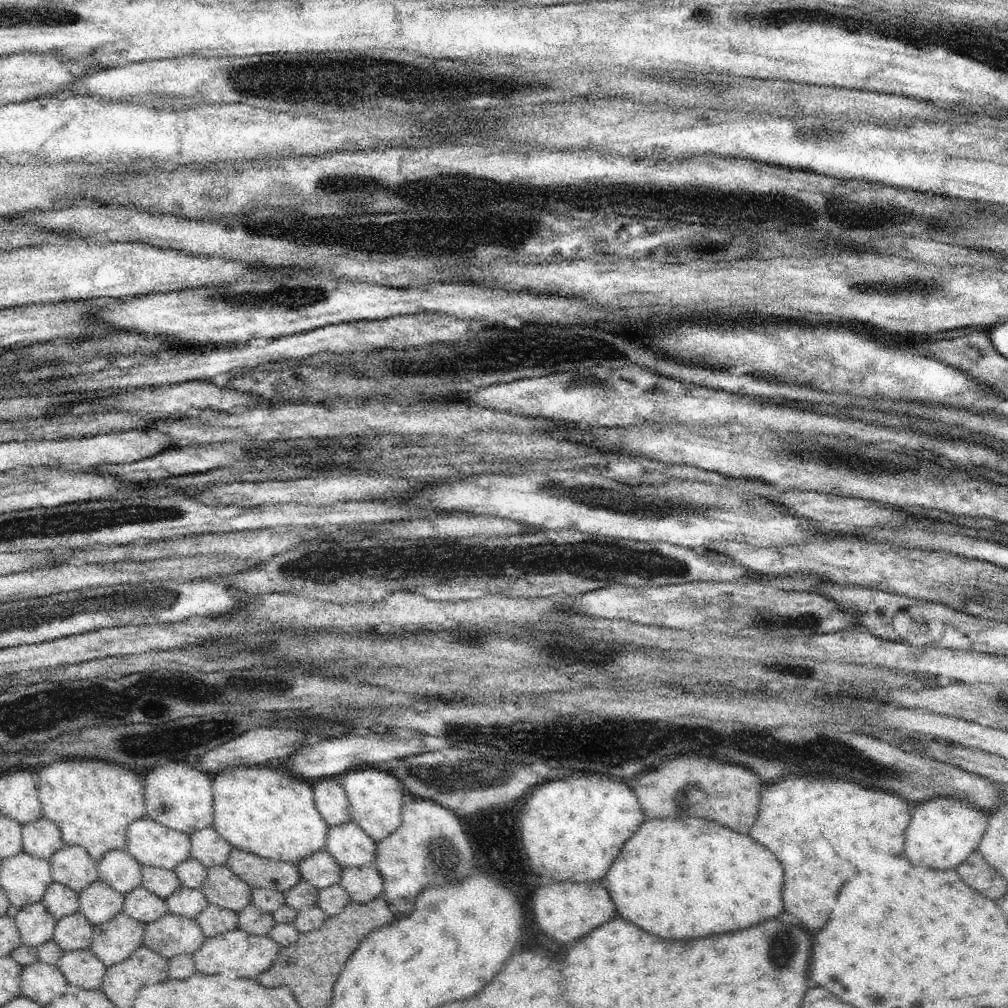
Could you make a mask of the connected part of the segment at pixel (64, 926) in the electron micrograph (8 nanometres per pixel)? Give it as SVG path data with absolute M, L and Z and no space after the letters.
M77 911L66 919L61 919L55 929L54 941L64 952L91 949L93 927Z

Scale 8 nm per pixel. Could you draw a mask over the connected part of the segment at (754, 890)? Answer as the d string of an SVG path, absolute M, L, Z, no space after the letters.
M698 816L654 819L640 824L603 880L602 886L610 892L624 920L664 940L692 940L746 930L770 918L778 918L782 912L784 870L776 856L750 836L730 832L730 828Z

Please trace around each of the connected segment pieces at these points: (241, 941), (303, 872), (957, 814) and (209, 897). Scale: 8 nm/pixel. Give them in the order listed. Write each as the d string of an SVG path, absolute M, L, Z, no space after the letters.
M238 928L232 933L207 938L200 951L197 951L192 958L196 970L202 974L219 975L229 980L257 979L264 970L268 971L272 964L275 964L280 950L280 946L272 938L248 935Z
M325 850L304 858L299 864L301 880L319 892L339 882L343 868Z
M949 797L917 804L906 830L904 852L918 852L914 854L916 860L932 870L956 870L979 848L988 827L989 816L990 813L982 808L976 809L965 801Z
M226 865L211 867L207 870L202 892L209 905L229 909L239 914L251 902L252 890Z

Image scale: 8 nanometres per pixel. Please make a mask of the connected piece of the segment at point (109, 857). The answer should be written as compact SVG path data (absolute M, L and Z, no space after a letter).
M112 850L97 864L98 879L126 896L141 886L141 868L126 850Z

